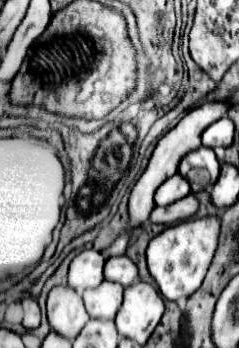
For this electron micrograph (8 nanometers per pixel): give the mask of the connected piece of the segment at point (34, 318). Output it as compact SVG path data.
M25 298L23 302L23 326L25 328L37 328L41 322L41 312L39 312L39 304L33 298Z

